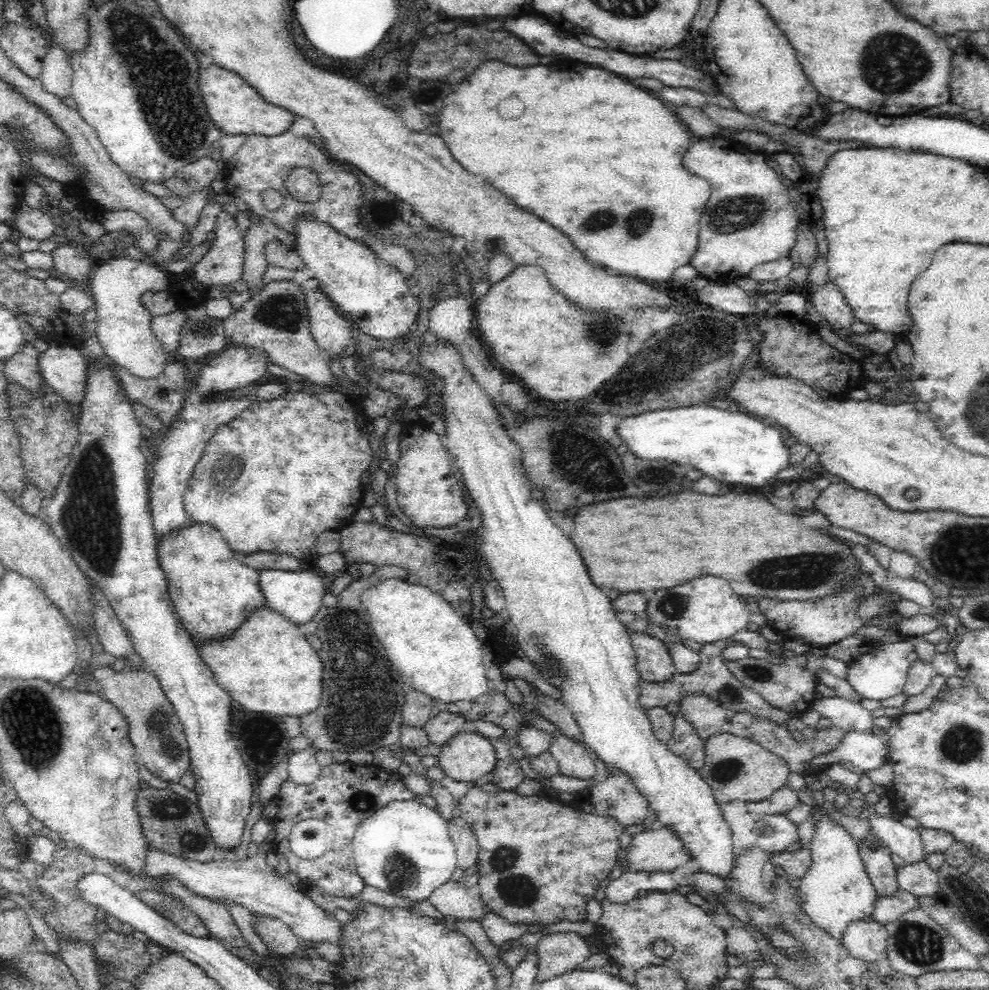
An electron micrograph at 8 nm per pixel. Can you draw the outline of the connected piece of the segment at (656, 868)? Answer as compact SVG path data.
M666 827L632 835L626 852L628 867L624 873L629 874L671 872L689 860L680 839L674 837L674 833Z

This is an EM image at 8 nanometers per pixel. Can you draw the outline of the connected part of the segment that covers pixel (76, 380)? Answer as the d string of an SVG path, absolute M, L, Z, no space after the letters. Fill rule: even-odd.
M56 340L42 343L37 363L48 387L71 405L80 405L85 396L87 364L77 346Z

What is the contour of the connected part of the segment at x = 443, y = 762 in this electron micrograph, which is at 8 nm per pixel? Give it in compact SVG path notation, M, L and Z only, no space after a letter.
M461 731L441 746L436 758L436 764L445 776L460 780L466 786L476 782L480 776L490 774L497 760L488 738L477 732Z

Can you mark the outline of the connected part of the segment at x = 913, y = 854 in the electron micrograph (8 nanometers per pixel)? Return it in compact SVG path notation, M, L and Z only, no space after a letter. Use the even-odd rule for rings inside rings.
M874 813L869 817L869 823L873 832L891 850L891 854L902 858L906 865L926 860L922 837L918 831L904 826L892 817L877 816Z

